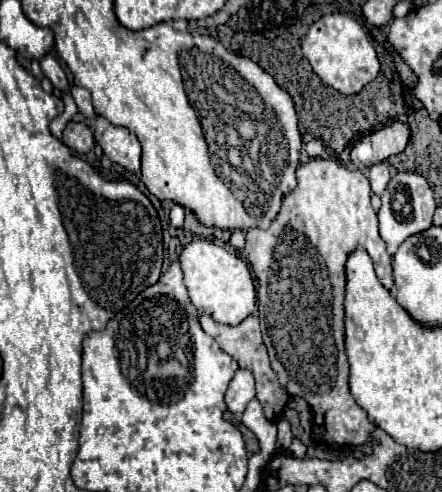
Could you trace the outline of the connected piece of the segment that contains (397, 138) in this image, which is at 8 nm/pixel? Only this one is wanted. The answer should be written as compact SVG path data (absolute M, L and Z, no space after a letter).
M395 121L381 127L379 131L361 137L351 149L351 161L357 167L371 167L379 161L389 159L391 155L405 151L407 143L409 143L409 127L401 121Z

